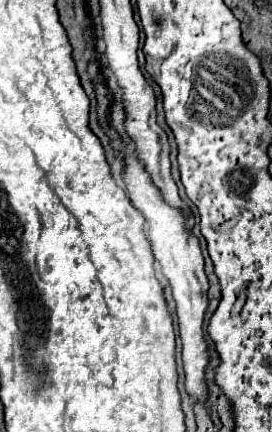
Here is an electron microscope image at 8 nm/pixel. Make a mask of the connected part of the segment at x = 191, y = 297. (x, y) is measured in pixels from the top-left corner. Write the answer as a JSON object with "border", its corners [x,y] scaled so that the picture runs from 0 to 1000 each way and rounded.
{"border":[[[423,215],[423,252],[408,252],[408,289],[438,299],[438,317],[452,317],[452,331],[467,336],[467,373],[452,396],[460,438],[474,442],[474,461],[489,475],[526,493],[540,512],[540,544],[548,563],[563,572],[570,600],[599,618],[599,637],[629,655],[629,674],[651,701],[651,743],[658,743],[658,780],[673,794],[673,854],[680,854],[680,900],[710,933],[761,933],[761,887],[754,887],[754,854],[768,845],[768,808],[746,780],[746,743],[754,720],[768,711],[761,674],[768,674],[768,646],[746,627],[746,590],[732,576],[732,558],[710,539],[673,539],[673,502],[643,493],[643,484],[599,475],[599,461],[570,447],[570,433],[540,419],[540,400],[526,400],[526,382],[496,373],[496,354],[482,354],[482,331],[467,326],[467,313],[452,308],[452,248],[445,229]]]}

